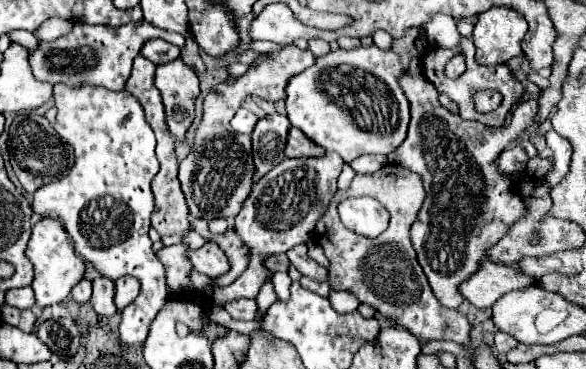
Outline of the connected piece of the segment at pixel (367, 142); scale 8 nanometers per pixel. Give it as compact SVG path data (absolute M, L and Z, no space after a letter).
M358 46L352 50L330 50L324 56L316 56L316 62L294 74L284 92L286 92L286 112L292 126L300 128L312 142L322 146L324 150L338 152L344 162L352 162L360 154L390 154L394 152L406 138L408 122L410 122L410 106L408 98L400 90L398 76L402 74L400 56L392 50L380 50L378 46Z

